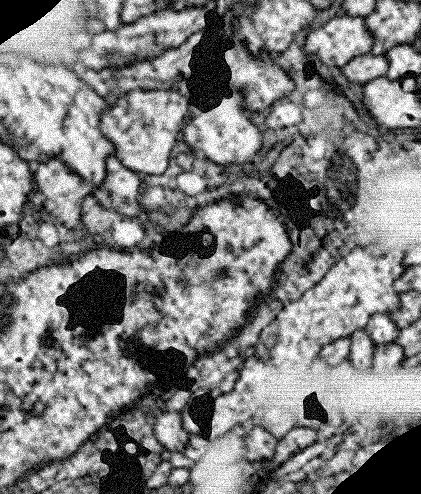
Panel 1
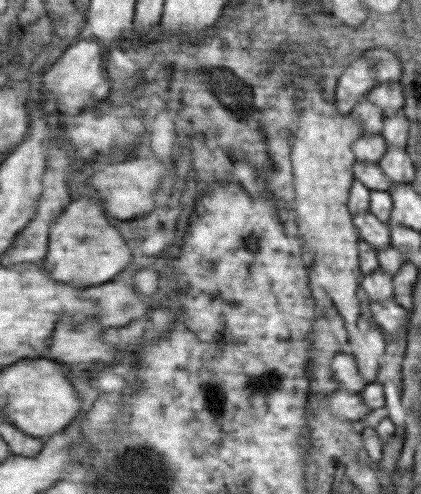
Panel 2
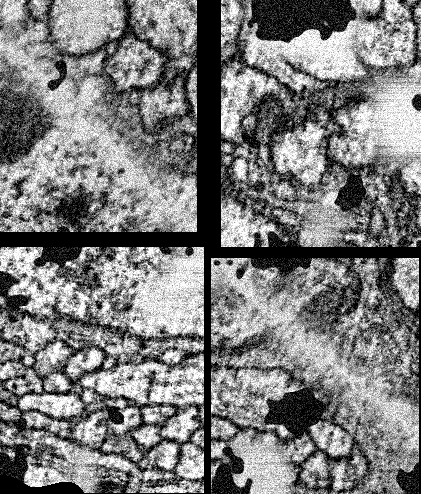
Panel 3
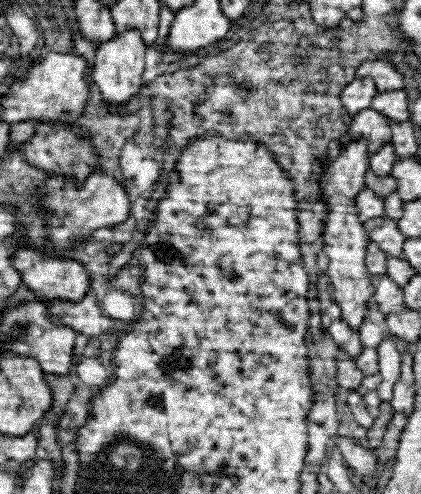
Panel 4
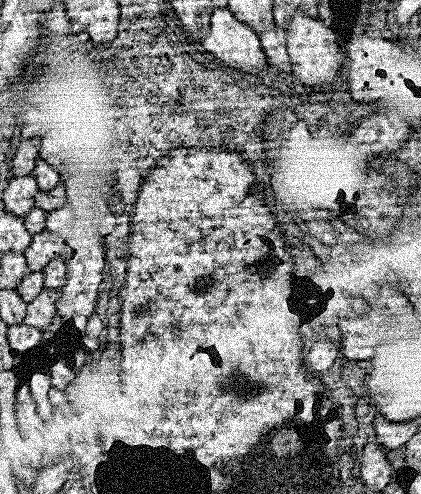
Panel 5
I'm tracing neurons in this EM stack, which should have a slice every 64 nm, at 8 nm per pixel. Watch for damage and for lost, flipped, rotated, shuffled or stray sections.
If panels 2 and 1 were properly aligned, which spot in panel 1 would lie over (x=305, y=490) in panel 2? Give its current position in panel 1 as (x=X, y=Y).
(x=81, y=451)

